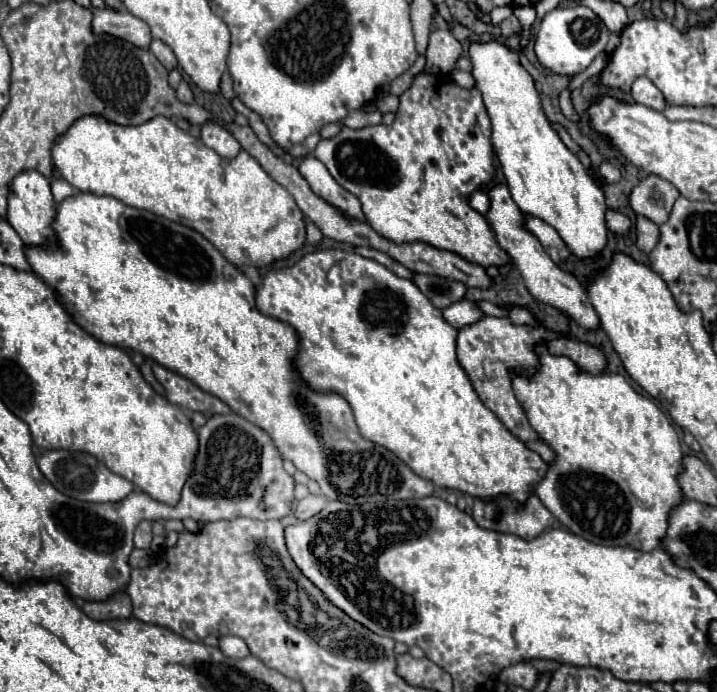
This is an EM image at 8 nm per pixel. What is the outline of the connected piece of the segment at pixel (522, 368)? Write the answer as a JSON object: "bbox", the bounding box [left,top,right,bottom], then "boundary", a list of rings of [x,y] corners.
{"bbox":[456,315,606,441],"boundary":[[[484,315],[476,323],[458,329],[456,357],[458,357],[460,367],[466,371],[468,379],[470,379],[474,391],[478,393],[478,397],[482,399],[482,403],[506,425],[506,429],[514,437],[518,435],[520,441],[534,441],[534,439],[538,439],[538,435],[530,427],[522,405],[516,401],[516,395],[514,395],[512,383],[510,383],[510,369],[514,369],[516,373],[532,375],[538,367],[538,357],[534,353],[534,345],[540,341],[548,343],[550,353],[568,355],[574,363],[578,363],[588,373],[602,373],[606,367],[606,359],[596,347],[568,339],[564,335],[556,335],[544,327],[532,329],[532,327],[524,327],[524,325],[512,325],[510,319],[506,319],[506,317]]]}

